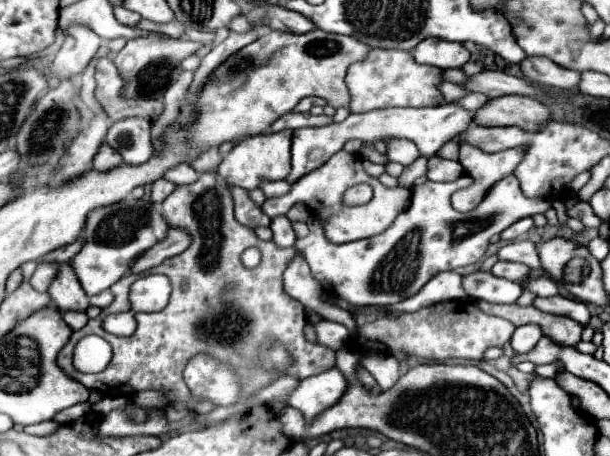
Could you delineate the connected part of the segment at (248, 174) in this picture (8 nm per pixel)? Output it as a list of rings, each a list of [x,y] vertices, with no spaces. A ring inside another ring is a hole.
[[[291,129],[279,131],[279,133],[267,133],[267,135],[255,135],[255,137],[247,137],[239,143],[233,145],[233,149],[223,157],[217,173],[219,177],[227,183],[227,185],[237,185],[243,189],[255,189],[259,187],[261,179],[269,179],[269,181],[279,181],[285,179],[287,173],[291,171]]]

